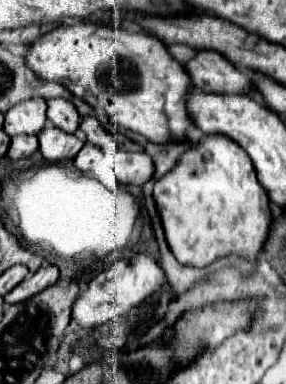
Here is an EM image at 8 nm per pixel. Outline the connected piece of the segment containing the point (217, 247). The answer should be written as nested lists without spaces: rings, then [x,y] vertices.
[[[204,136],[194,144],[176,168],[156,182],[154,200],[172,254],[188,268],[206,268],[226,256],[256,262],[270,234],[268,194],[256,178],[250,156],[226,136]]]

